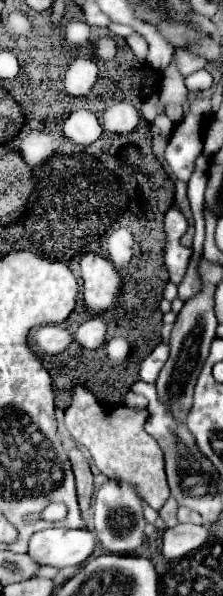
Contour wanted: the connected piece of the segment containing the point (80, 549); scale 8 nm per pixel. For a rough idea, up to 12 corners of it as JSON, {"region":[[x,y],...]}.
{"region":[[46,528],[30,538],[38,566],[80,566],[94,550],[90,530]]}

